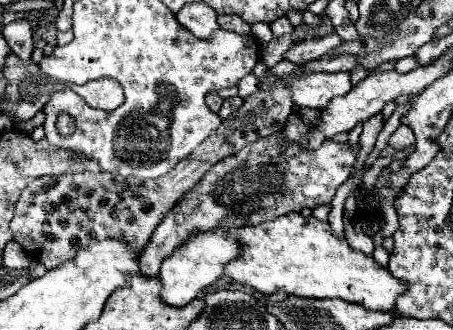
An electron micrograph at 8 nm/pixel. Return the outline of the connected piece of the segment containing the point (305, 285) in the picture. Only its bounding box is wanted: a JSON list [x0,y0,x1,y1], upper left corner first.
[224,213,406,307]

